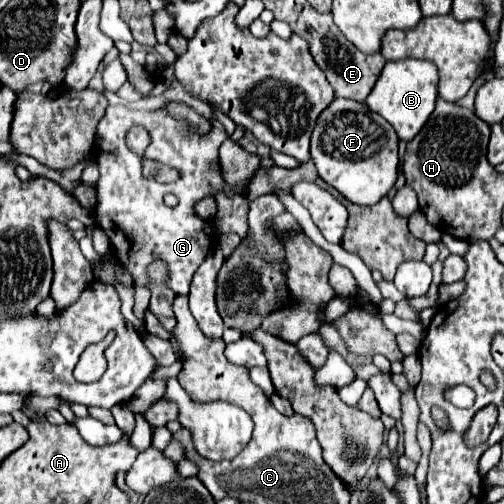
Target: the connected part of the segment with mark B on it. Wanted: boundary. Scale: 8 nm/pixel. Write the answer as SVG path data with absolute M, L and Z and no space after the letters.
M404 58L388 62L372 88L366 104L370 110L380 114L384 120L392 124L392 128L398 132L400 140L412 140L420 128L426 124L428 116L434 110L438 98L438 70L436 64L430 60L416 60L416 58Z

